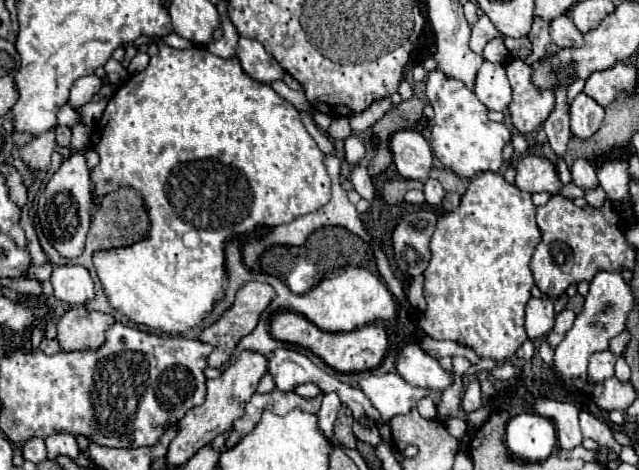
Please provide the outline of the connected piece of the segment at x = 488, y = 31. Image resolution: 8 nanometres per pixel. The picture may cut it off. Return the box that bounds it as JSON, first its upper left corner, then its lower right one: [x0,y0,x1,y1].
[468,16,502,54]

